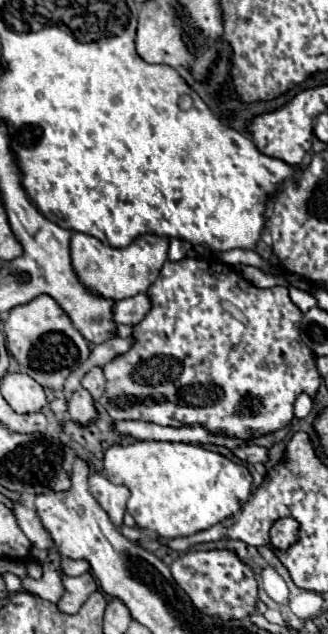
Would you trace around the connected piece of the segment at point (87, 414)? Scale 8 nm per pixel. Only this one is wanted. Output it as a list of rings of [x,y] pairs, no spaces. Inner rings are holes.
[[[79,387],[71,399],[69,399],[69,417],[71,421],[75,421],[77,425],[81,427],[89,427],[95,419],[97,419],[97,411],[95,411],[95,405],[93,405],[93,397],[89,395],[87,389]]]

